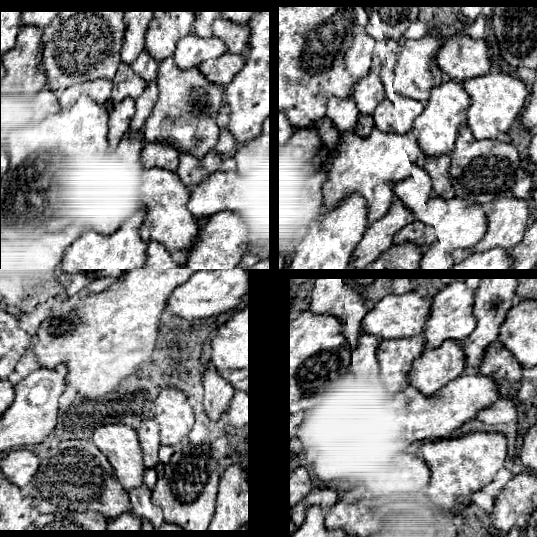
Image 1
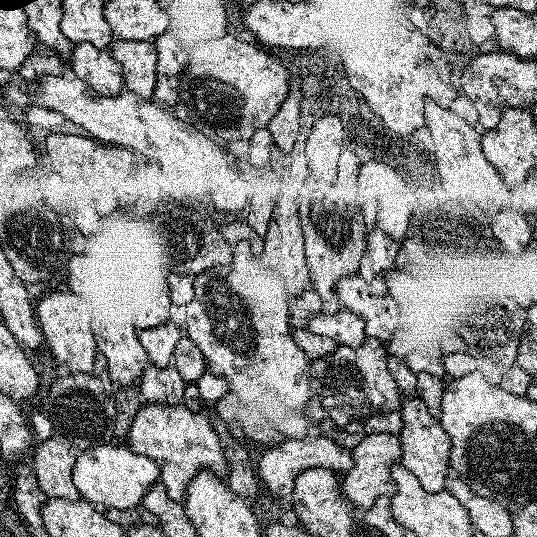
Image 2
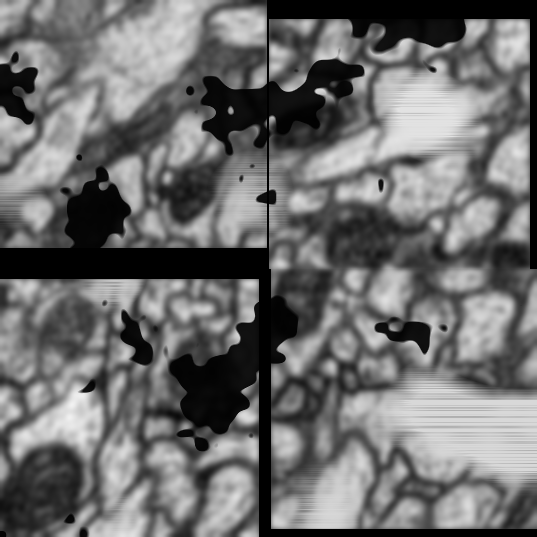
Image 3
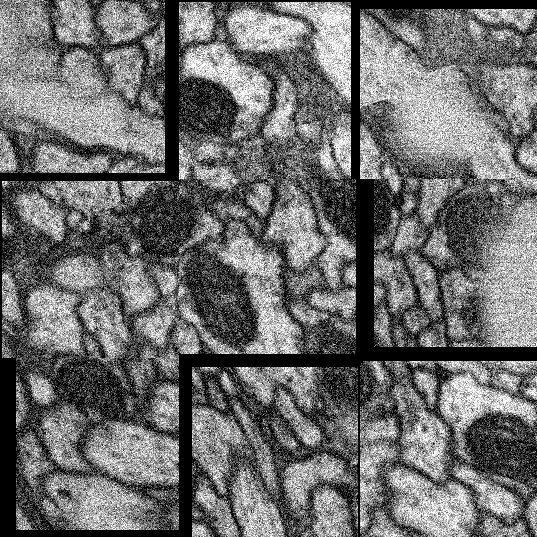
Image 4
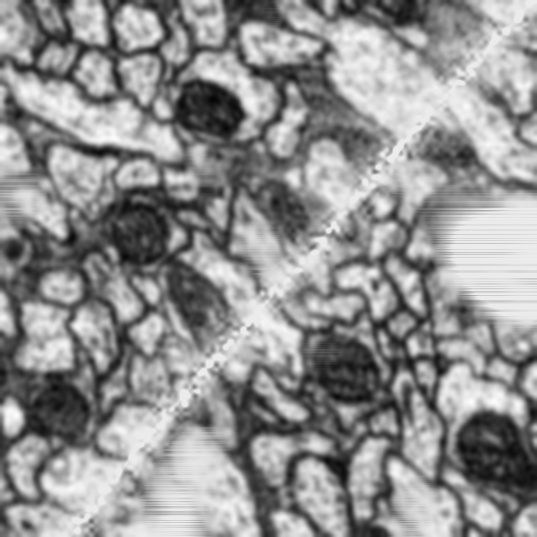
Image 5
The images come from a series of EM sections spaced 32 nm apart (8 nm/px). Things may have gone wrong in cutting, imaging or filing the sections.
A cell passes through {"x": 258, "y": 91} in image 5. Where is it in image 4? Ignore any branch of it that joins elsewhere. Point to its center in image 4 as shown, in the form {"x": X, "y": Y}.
{"x": 215, "y": 96}

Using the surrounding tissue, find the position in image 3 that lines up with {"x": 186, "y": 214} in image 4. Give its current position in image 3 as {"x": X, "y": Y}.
{"x": 333, "y": 235}

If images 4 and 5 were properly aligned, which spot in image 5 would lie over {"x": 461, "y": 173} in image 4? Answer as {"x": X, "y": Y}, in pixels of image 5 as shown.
{"x": 461, "y": 152}

